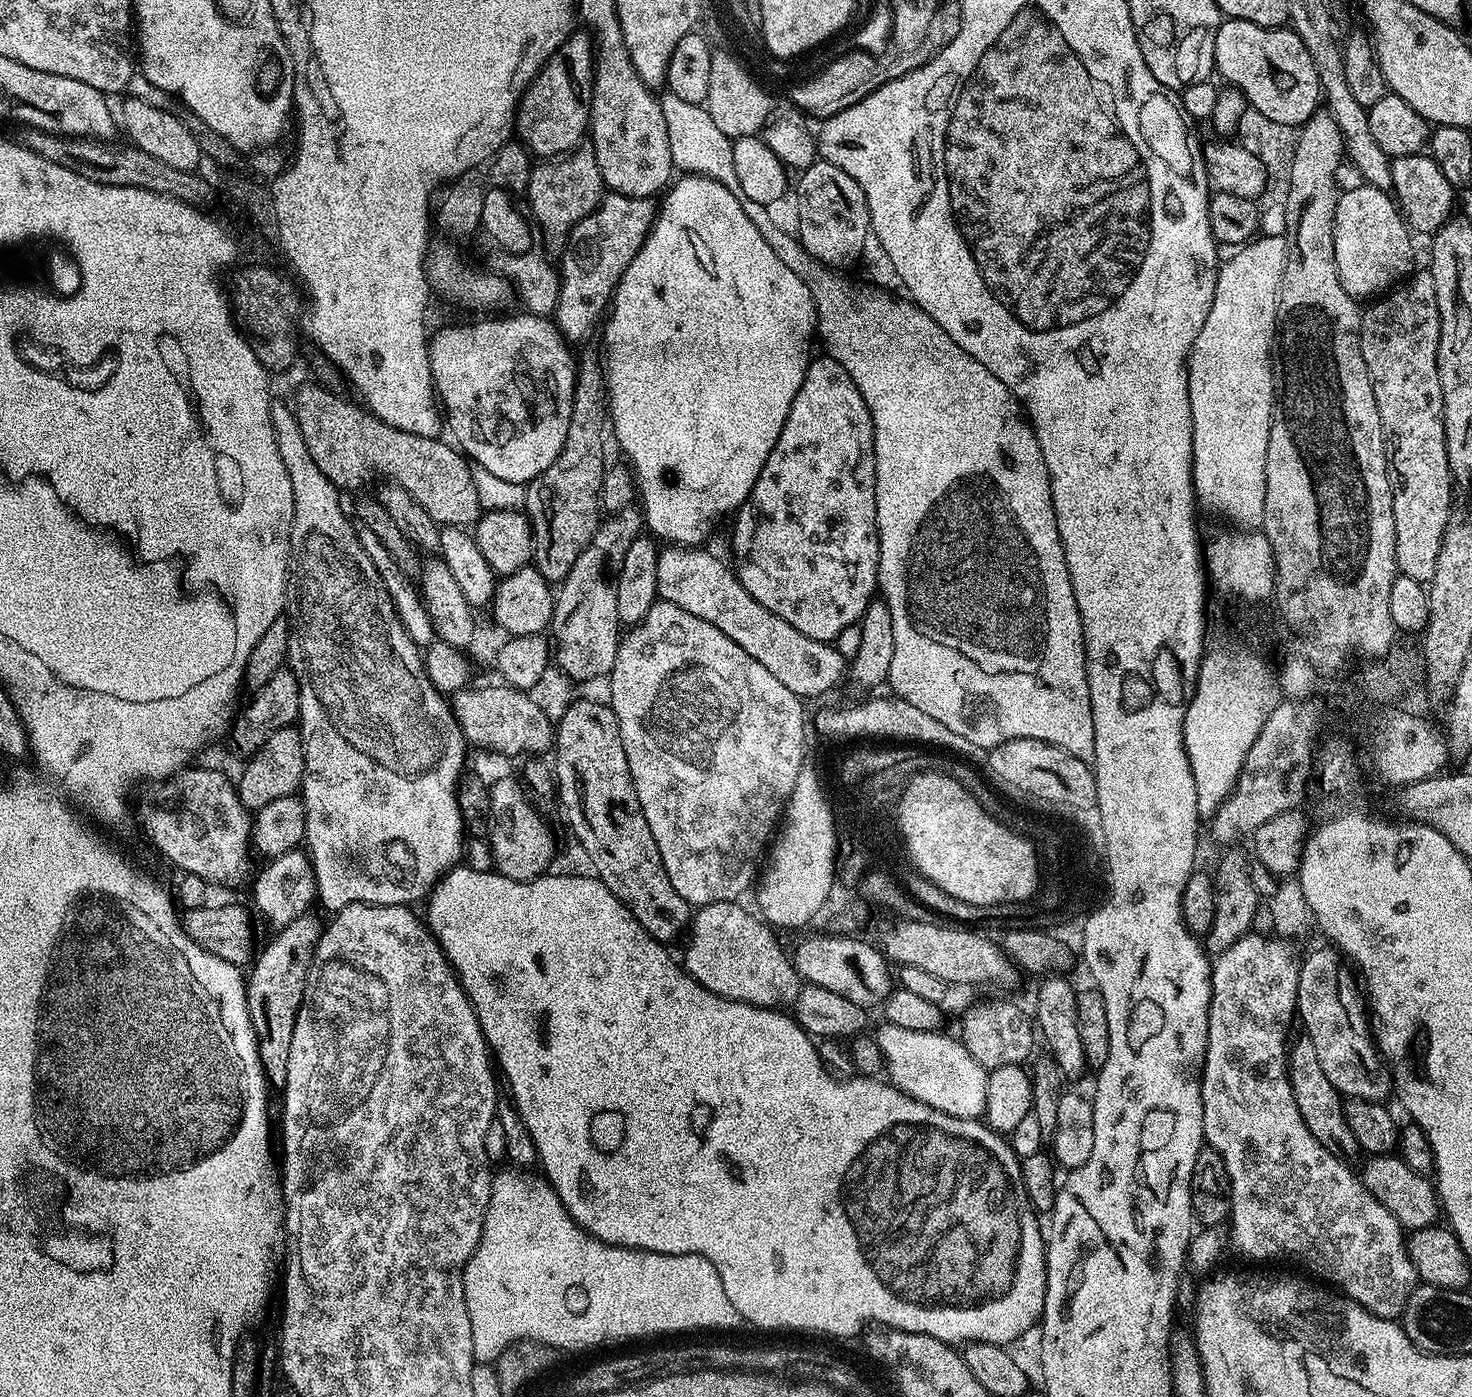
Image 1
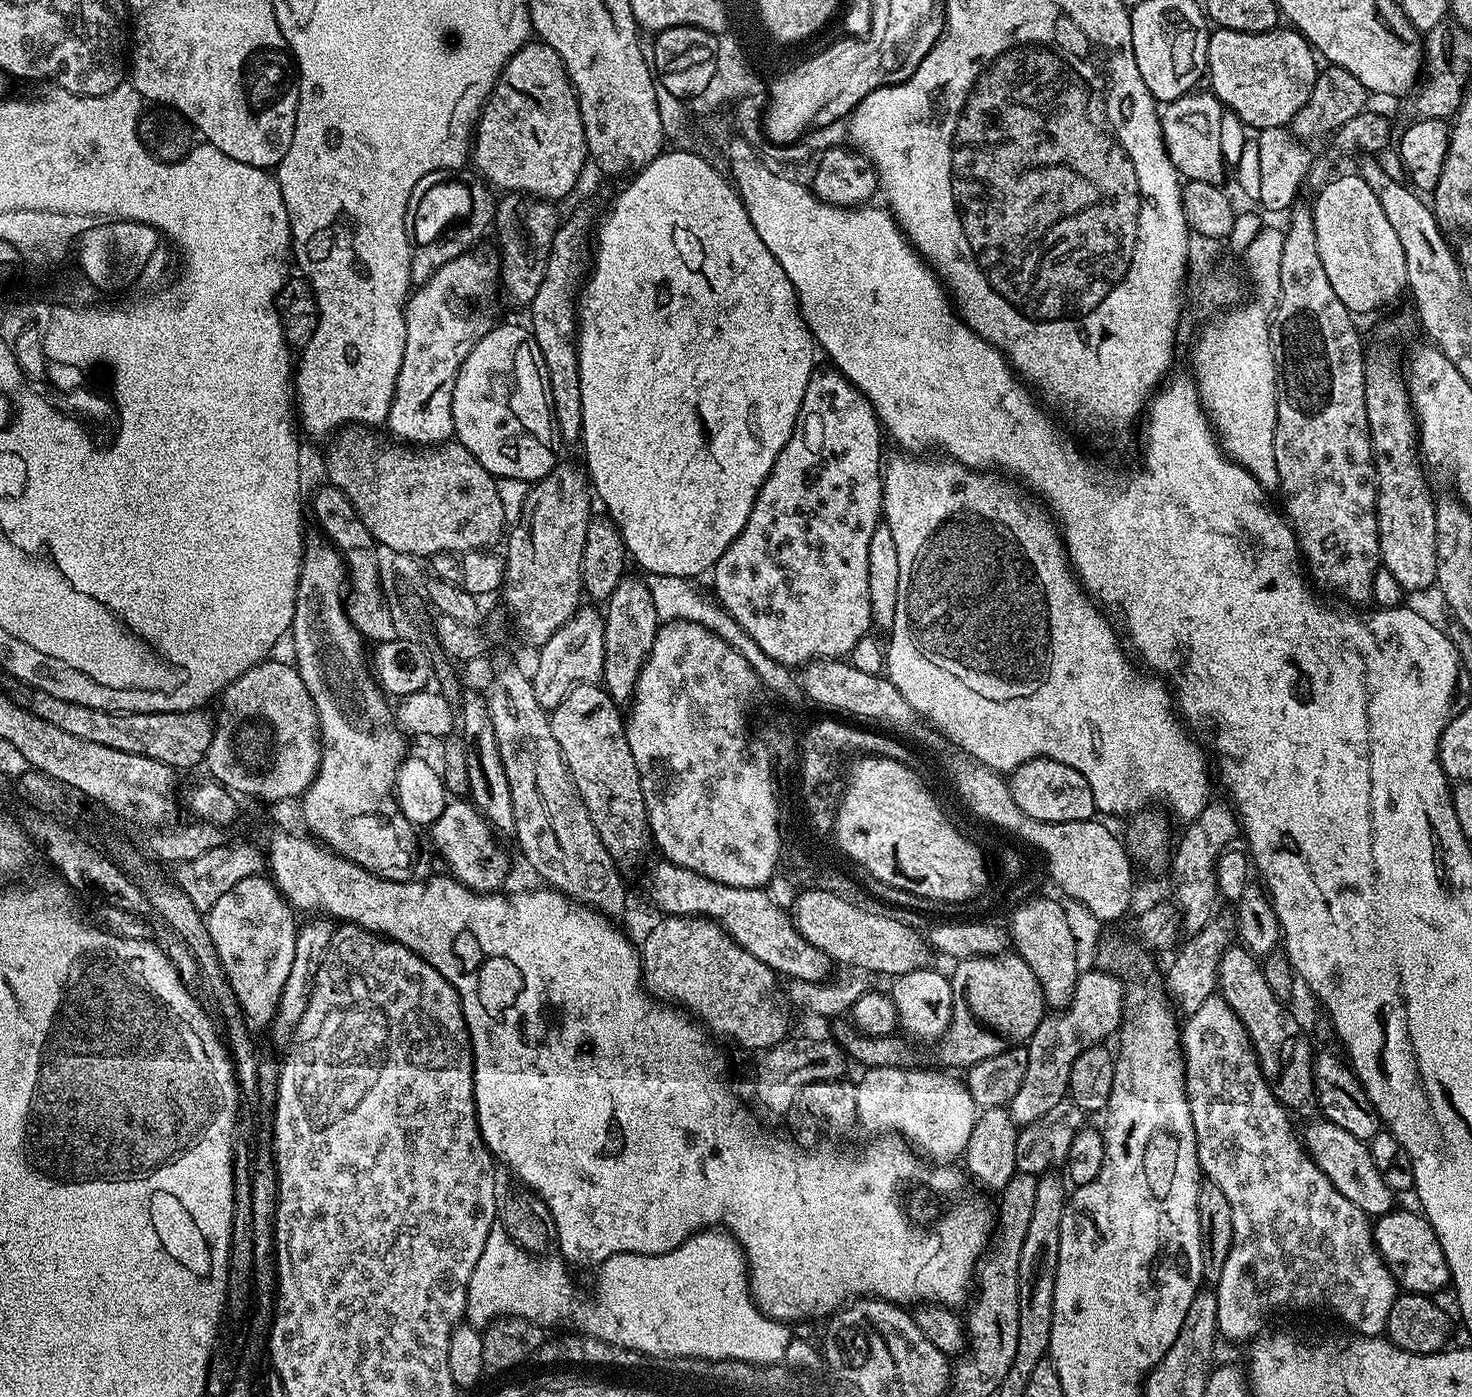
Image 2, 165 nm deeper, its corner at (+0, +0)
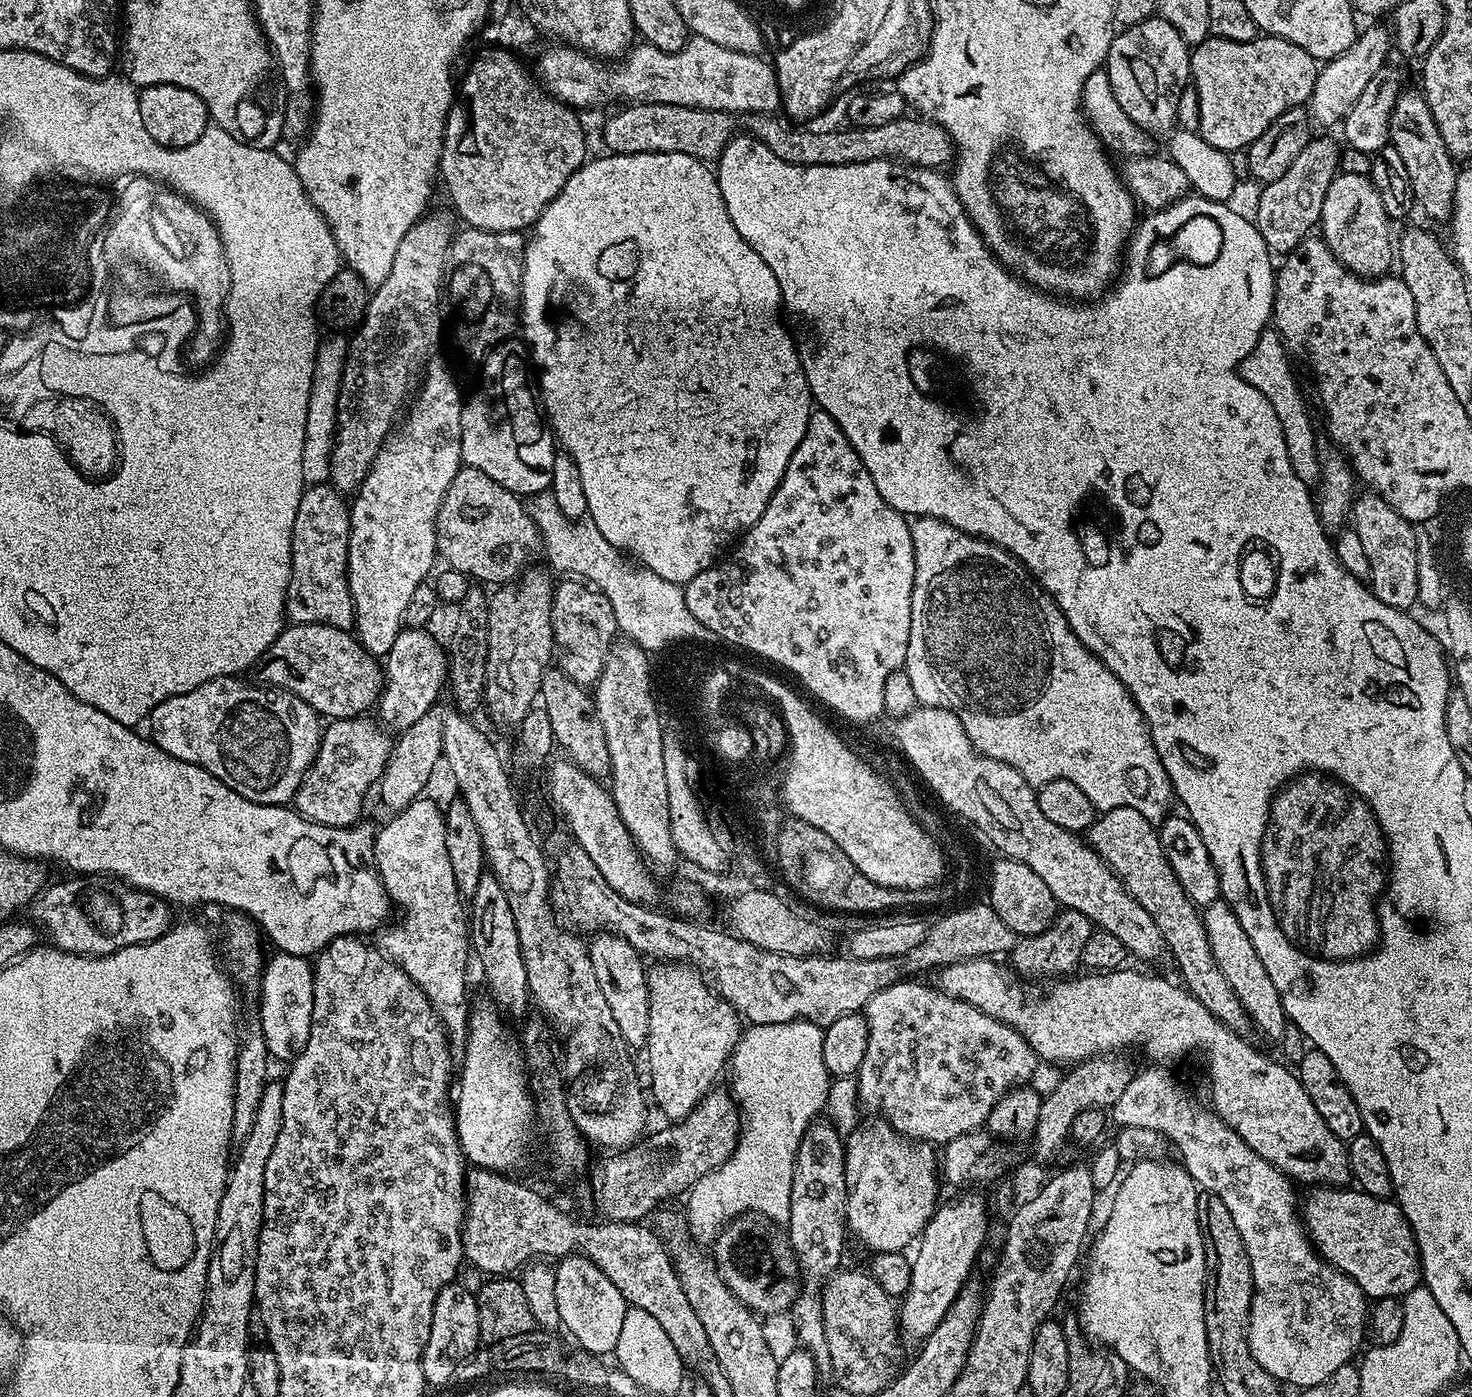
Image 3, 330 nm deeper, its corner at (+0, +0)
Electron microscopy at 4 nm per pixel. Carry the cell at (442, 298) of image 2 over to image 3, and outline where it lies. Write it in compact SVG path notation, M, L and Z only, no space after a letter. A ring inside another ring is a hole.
M437 358L429 359L418 391L392 435L384 441L376 460L350 504L351 536L348 539L348 593L352 596L354 635L377 658L387 657L394 638L402 631L406 606L418 586L429 579L432 563L437 563L436 519L462 461L462 410L466 400L460 397L456 376Z

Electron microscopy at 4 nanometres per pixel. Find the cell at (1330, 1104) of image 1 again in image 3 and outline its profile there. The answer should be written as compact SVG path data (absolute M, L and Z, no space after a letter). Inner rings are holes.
M1122 806L1097 815L1096 820L1088 827L1086 839L1108 863L1112 873L1126 886L1138 906L1142 906L1146 914L1154 918L1154 926L1162 930L1167 951L1170 956L1172 952L1173 958L1176 959L1176 968L1180 971L1179 979L1183 987L1187 988L1194 998L1198 998L1198 1002L1202 1002L1202 1006L1206 1006L1206 1010L1210 1010L1210 1014L1214 1014L1214 1018L1221 1020L1229 1030L1247 1037L1250 1021L1246 1010L1242 1002L1238 1002L1230 982L1226 982L1226 974L1222 974L1214 958L1214 950L1210 950L1210 938L1206 934L1201 909L1193 904L1186 890L1182 890L1162 850L1157 825L1138 814L1138 810Z

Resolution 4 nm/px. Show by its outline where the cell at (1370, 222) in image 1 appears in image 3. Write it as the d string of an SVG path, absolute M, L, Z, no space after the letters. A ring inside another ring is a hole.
M1337 173L1330 184L1330 189L1326 192L1320 221L1322 239L1330 246L1331 252L1348 268L1348 271L1365 278L1387 275L1391 271L1390 266L1392 264L1393 267L1396 254L1394 232L1392 236L1390 230L1392 221L1386 214L1382 198L1378 196L1376 187L1373 186L1369 175Z

